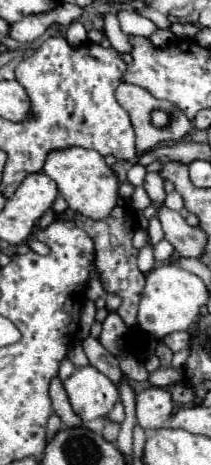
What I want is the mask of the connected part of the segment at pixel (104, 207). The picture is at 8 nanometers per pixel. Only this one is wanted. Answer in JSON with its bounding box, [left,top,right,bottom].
[42,146,118,220]

